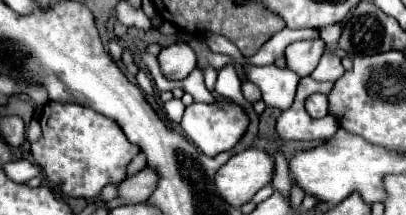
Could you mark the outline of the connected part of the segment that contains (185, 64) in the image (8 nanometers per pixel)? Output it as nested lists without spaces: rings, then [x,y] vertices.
[[[177,42],[177,44],[161,50],[159,64],[161,64],[161,70],[167,78],[179,80],[179,78],[185,78],[197,66],[197,58],[195,58],[195,52],[191,50],[189,44]]]

